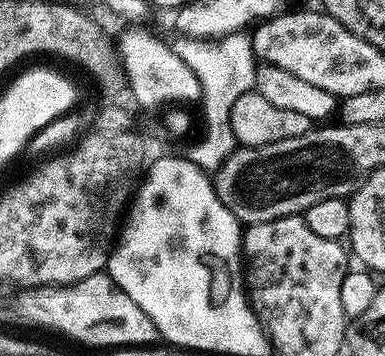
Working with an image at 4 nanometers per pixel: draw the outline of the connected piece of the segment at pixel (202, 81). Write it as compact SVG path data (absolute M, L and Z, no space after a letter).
M237 30L229 35L212 37L206 39L191 39L188 37L178 38L178 43L172 44L173 51L179 53L183 65L195 73L195 77L201 86L201 98L199 100L201 115L205 118L205 140L198 147L193 147L187 151L187 158L201 167L206 173L216 172L221 162L229 156L230 153L238 146L237 138L231 133L231 105L235 105L238 97L243 97L243 93L254 90L253 82L255 81L255 56L253 54L252 38L244 30Z

